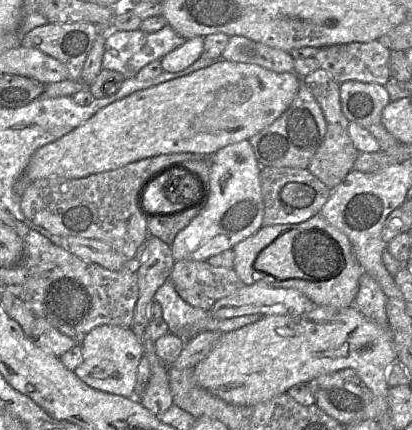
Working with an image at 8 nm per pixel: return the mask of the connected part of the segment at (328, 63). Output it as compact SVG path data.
M375 40L320 48L314 58L339 84L359 81L384 86L390 79L390 54L391 50Z

